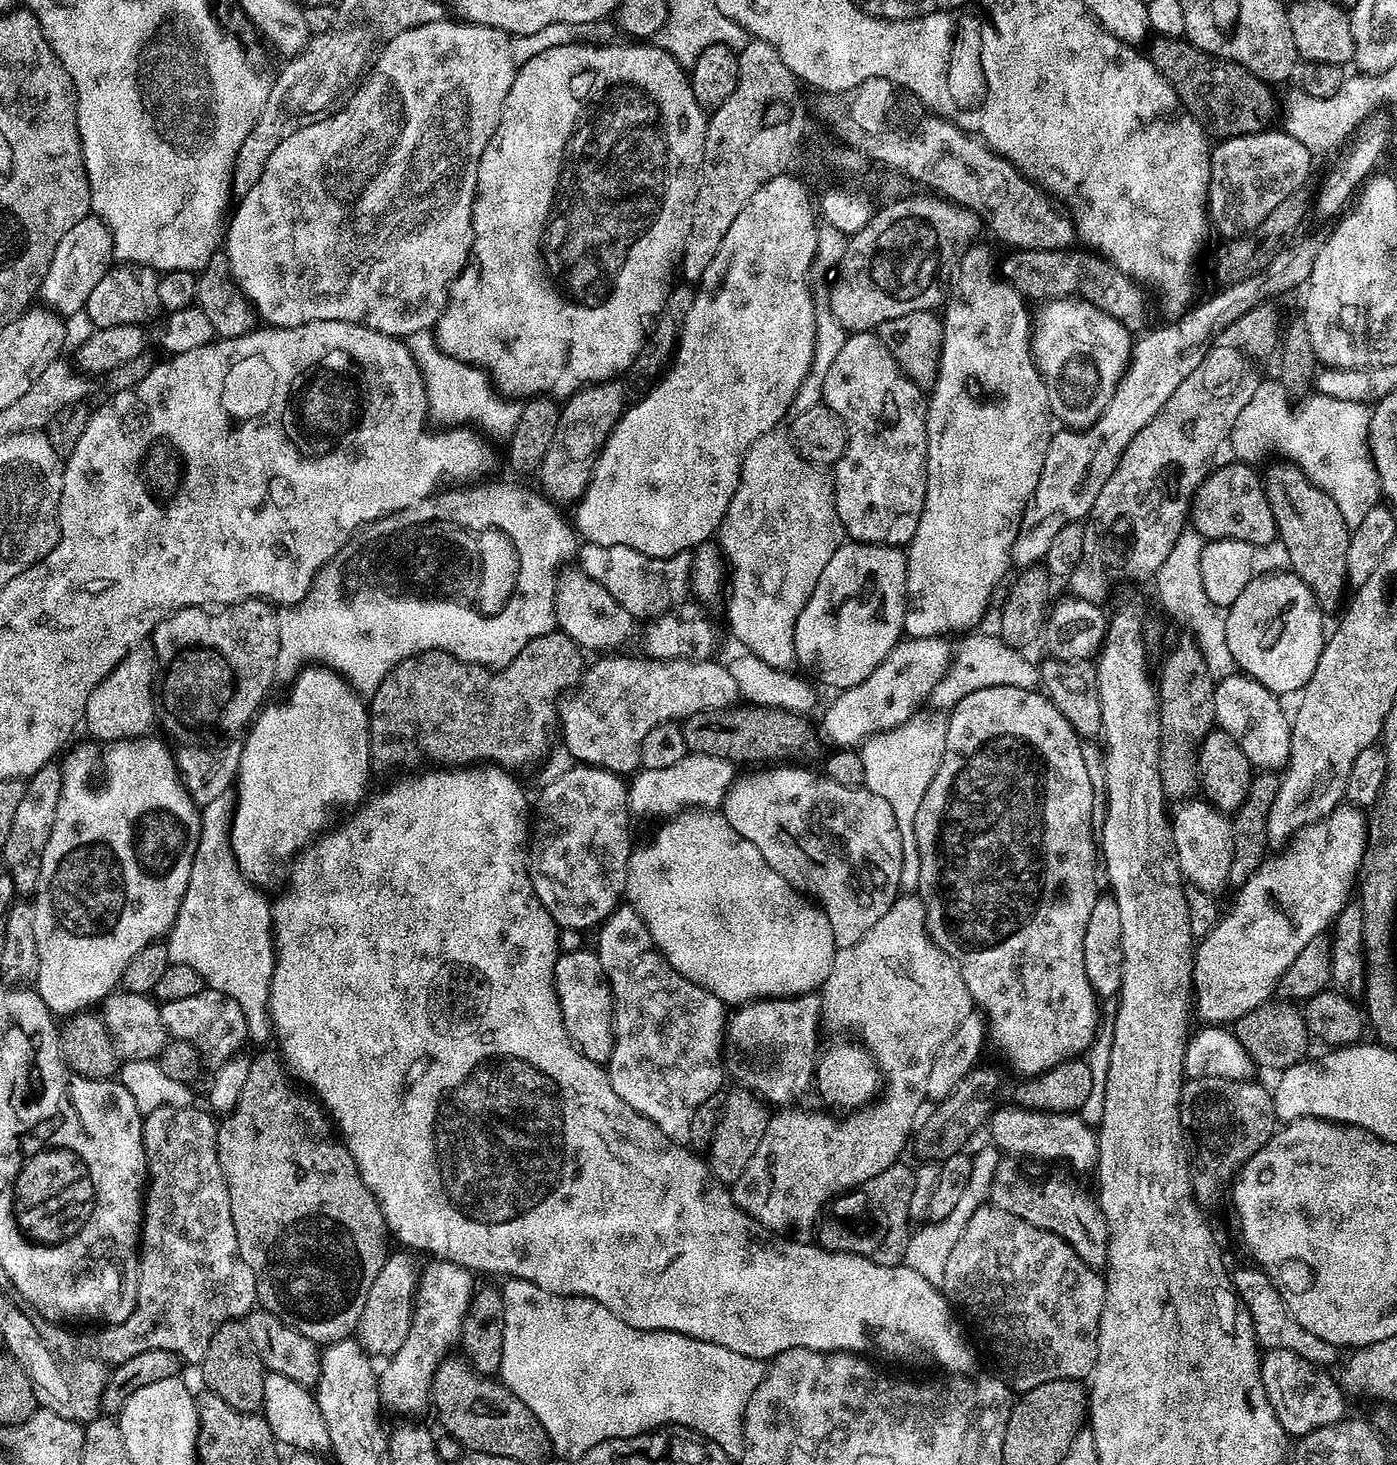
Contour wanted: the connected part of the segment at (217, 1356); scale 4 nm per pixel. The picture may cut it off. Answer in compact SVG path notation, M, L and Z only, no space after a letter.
M243 1319L229 1320L214 1333L210 1340L212 1345L209 1346L208 1353L204 1356L204 1376L208 1379L209 1386L216 1391L215 1395L219 1399L225 1400L230 1407L240 1411L259 1413L264 1406L263 1382L266 1368L264 1368L263 1358L260 1357L260 1348L256 1345L251 1330L244 1323Z

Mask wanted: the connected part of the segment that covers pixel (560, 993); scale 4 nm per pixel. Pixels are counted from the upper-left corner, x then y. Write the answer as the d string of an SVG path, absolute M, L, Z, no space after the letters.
M565 951L556 961L556 997L564 1014L564 1025L577 1048L597 1062L612 1059L614 1035L614 997L599 951Z

